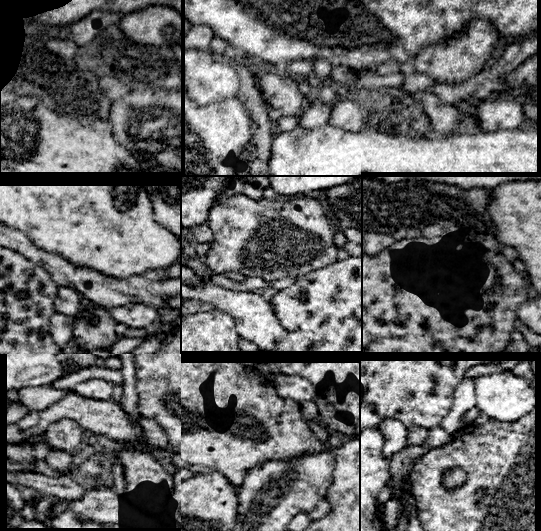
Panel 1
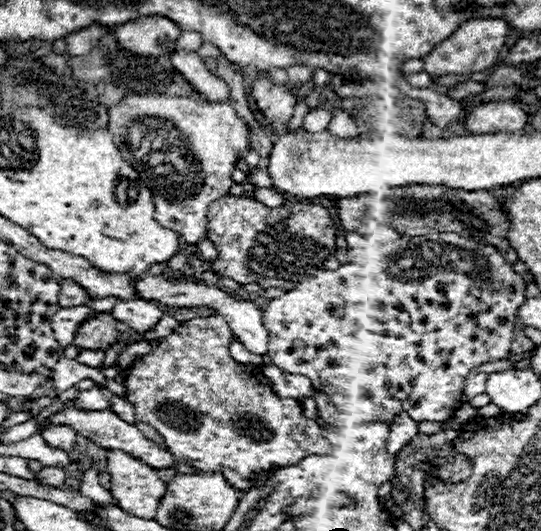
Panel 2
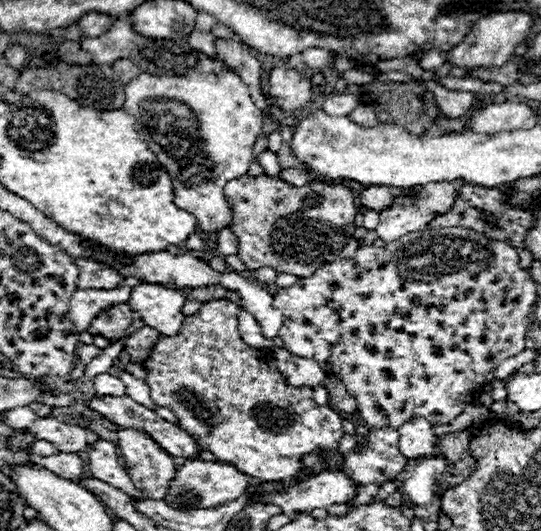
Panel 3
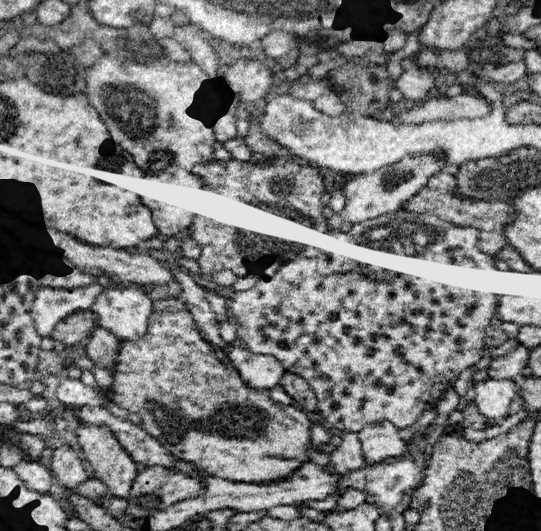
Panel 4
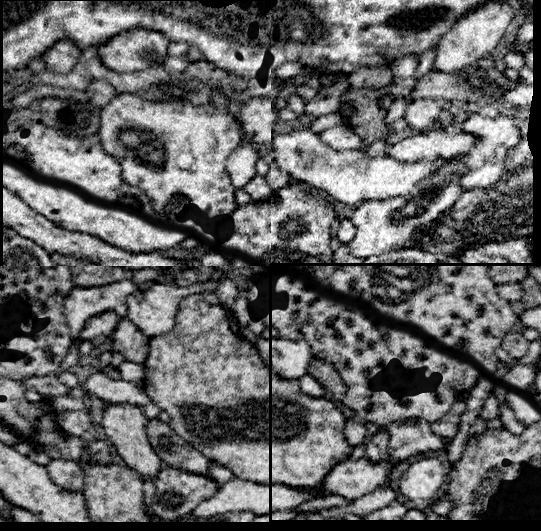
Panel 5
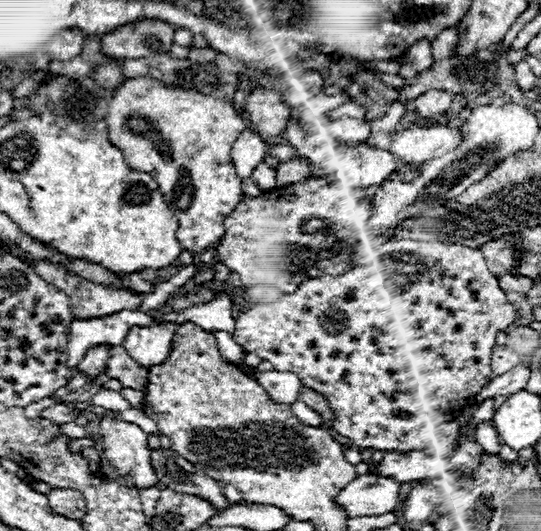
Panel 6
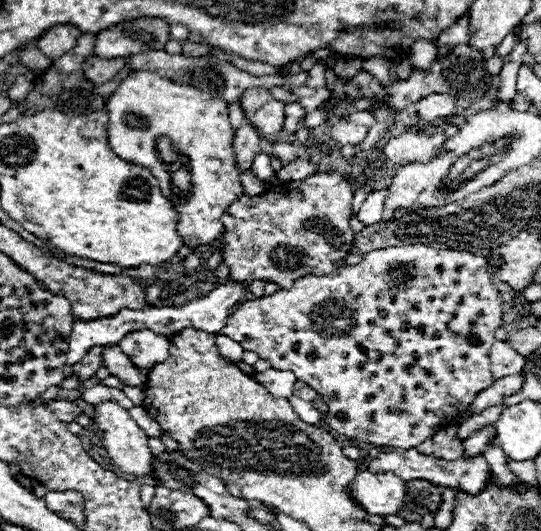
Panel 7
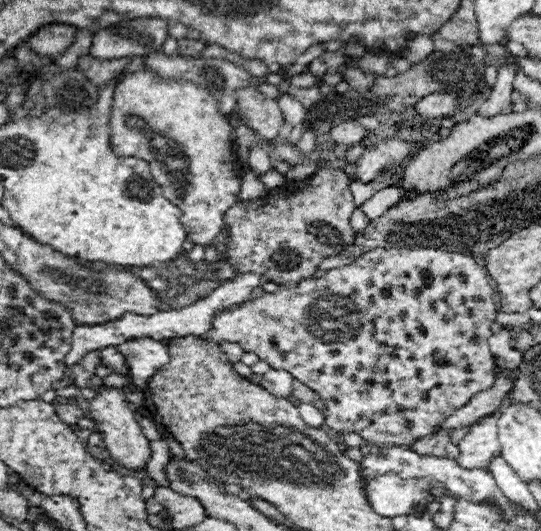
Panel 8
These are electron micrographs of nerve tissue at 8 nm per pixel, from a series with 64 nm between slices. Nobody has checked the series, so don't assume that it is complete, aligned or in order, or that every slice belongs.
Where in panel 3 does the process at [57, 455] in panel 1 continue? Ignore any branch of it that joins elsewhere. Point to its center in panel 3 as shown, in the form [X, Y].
[71, 466]

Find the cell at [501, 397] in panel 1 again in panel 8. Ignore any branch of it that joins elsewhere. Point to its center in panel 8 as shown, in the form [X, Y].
[526, 439]

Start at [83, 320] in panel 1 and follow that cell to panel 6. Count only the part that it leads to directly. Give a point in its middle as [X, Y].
[95, 362]

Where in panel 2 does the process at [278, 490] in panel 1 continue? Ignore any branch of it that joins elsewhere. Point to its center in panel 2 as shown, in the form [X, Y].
[259, 512]

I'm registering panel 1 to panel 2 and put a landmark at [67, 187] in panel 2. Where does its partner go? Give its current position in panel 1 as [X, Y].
[67, 192]

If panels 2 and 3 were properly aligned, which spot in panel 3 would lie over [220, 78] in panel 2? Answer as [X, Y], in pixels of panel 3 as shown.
[239, 62]

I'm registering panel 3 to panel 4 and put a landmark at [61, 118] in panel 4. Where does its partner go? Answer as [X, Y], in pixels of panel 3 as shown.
[99, 129]

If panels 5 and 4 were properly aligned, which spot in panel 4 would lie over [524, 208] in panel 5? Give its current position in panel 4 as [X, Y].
[518, 175]

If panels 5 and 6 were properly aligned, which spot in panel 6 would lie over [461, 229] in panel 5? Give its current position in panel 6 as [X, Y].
[474, 215]

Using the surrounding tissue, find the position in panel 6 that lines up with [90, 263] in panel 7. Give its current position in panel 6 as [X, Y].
[92, 267]

